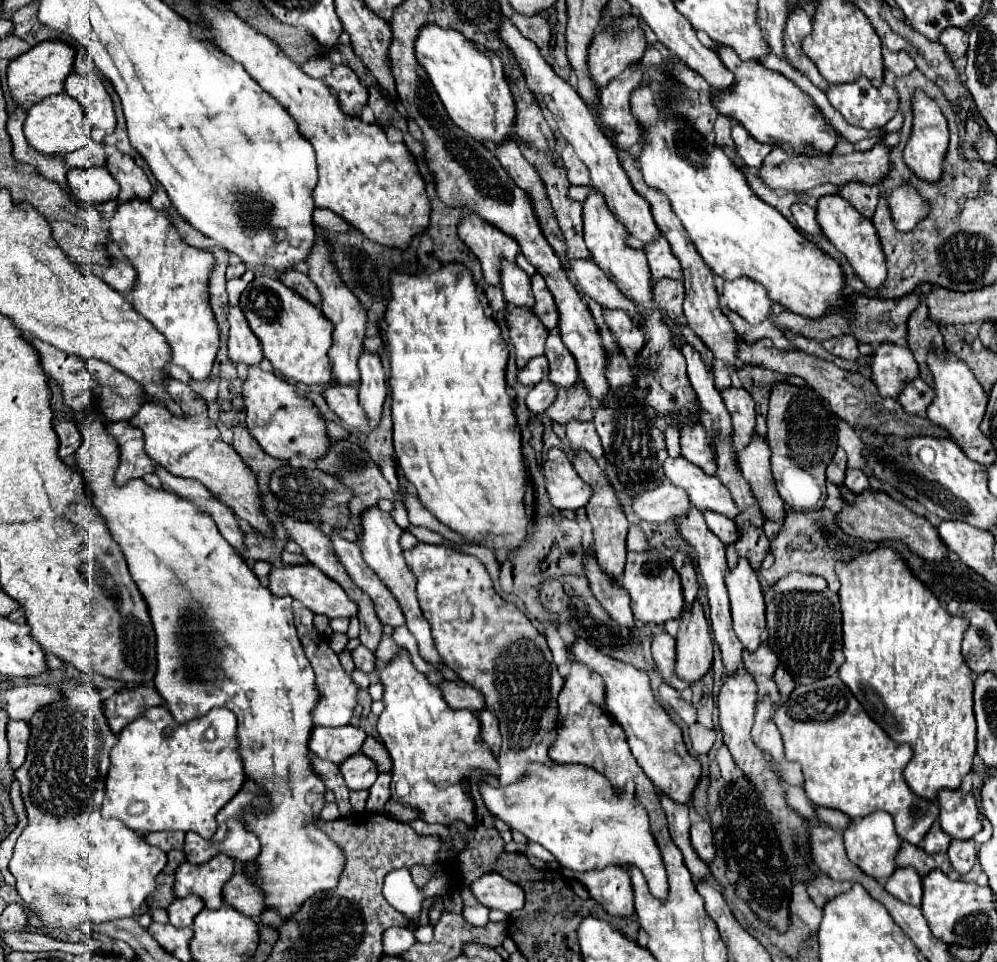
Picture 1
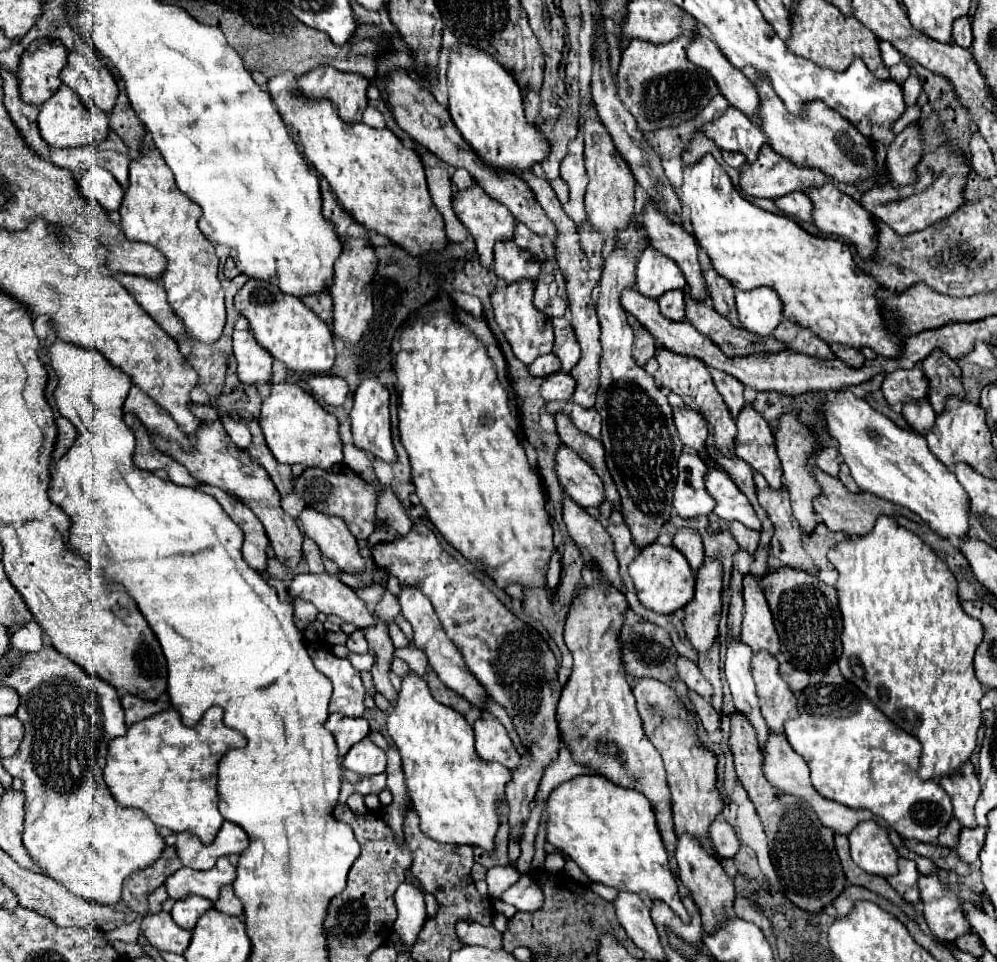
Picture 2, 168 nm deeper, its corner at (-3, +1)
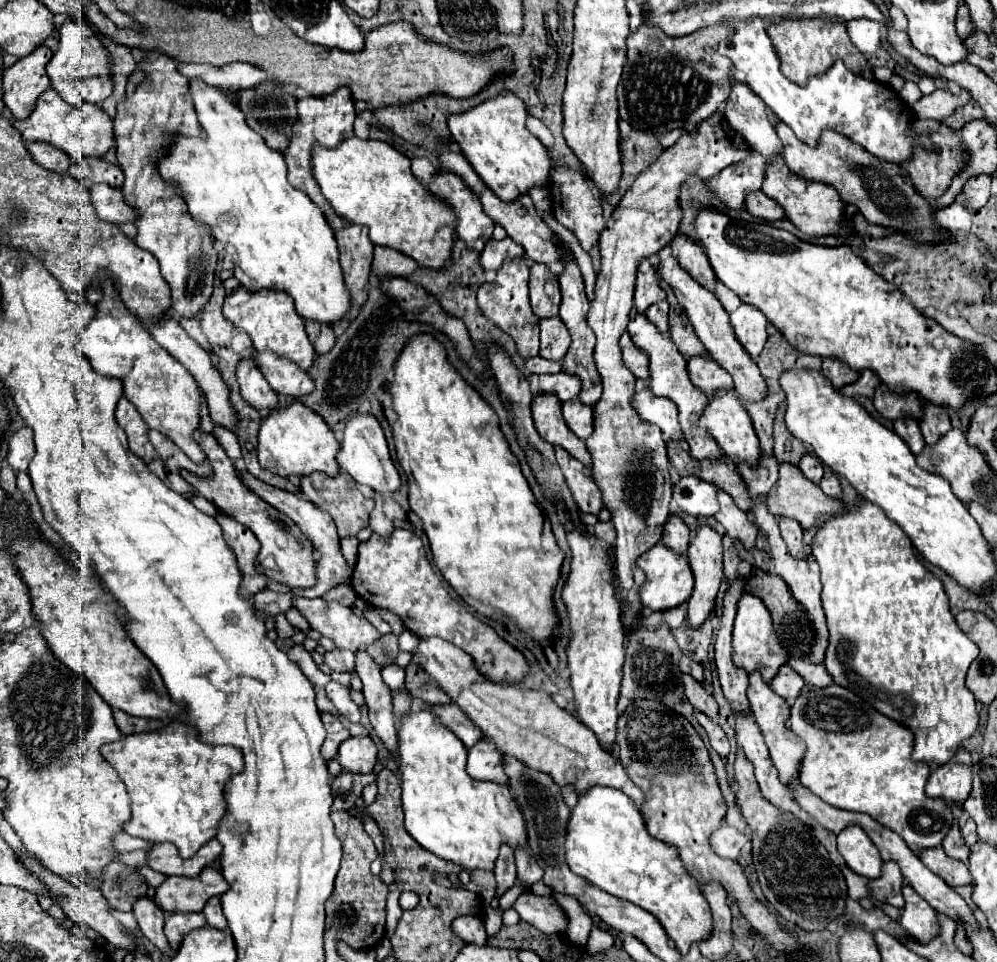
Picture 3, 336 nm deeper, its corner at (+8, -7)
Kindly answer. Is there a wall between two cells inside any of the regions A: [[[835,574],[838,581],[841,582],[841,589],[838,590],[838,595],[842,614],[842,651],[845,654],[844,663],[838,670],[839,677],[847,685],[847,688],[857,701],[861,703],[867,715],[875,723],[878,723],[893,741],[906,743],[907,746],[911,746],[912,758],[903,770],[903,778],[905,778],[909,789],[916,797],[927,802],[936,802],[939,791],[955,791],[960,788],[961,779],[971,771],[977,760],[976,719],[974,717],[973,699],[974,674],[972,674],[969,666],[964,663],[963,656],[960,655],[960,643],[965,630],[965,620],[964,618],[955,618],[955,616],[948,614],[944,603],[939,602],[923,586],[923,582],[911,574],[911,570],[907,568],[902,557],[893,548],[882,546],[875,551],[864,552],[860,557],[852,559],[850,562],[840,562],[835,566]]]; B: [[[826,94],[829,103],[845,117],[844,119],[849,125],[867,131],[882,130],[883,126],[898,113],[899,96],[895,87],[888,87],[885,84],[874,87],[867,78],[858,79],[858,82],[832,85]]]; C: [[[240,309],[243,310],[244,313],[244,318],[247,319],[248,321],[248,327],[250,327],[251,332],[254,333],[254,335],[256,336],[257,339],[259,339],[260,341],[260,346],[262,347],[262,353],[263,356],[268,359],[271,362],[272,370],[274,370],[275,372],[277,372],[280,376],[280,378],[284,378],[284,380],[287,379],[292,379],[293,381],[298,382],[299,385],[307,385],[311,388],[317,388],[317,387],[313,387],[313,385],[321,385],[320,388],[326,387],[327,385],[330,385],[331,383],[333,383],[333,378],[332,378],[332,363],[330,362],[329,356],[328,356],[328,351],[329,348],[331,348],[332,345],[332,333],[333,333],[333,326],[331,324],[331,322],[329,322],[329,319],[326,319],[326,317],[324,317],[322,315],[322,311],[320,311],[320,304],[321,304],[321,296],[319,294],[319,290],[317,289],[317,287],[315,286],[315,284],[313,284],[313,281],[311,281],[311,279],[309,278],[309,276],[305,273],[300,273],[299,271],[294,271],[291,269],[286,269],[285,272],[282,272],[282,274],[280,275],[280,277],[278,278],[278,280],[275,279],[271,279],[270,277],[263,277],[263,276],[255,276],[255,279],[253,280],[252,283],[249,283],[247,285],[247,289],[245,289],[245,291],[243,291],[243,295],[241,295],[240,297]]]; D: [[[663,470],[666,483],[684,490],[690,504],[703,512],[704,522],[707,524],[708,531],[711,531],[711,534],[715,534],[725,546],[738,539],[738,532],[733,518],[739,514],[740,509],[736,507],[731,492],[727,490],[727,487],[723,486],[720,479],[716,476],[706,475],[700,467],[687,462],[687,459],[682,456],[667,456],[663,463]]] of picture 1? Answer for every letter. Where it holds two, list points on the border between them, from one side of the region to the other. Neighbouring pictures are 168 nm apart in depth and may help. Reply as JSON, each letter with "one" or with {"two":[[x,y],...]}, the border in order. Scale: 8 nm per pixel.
{"A":"one","B":"one","C":{"two":[[278,280],[281,280],[318,307]]},"D":{"two":[[702,511],[714,510],[732,519]]}}

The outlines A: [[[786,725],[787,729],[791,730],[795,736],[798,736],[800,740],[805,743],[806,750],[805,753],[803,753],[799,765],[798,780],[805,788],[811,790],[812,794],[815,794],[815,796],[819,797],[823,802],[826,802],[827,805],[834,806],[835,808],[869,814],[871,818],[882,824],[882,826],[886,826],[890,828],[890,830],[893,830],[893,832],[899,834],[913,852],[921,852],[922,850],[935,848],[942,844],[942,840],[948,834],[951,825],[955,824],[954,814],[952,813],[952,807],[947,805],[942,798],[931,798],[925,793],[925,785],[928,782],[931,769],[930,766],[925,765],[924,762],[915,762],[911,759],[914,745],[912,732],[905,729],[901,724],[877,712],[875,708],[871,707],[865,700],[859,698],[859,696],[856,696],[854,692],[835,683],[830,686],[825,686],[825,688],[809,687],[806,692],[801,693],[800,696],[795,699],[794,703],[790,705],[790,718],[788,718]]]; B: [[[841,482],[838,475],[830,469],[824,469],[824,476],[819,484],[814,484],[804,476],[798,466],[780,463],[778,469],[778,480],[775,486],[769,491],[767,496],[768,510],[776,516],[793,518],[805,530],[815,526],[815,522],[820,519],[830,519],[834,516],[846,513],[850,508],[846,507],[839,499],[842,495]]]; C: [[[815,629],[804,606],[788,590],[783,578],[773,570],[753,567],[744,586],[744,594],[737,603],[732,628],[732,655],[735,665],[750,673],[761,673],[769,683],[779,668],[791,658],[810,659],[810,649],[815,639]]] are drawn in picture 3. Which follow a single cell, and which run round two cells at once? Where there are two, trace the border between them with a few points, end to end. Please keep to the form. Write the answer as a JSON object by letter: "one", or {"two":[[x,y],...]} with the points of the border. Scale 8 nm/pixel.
{"A":"one","B":{"two":[[818,485],[825,493],[838,499]]},"C":{"two":[[744,592],[753,593],[766,608],[772,621],[773,631],[786,651],[788,660]]}}

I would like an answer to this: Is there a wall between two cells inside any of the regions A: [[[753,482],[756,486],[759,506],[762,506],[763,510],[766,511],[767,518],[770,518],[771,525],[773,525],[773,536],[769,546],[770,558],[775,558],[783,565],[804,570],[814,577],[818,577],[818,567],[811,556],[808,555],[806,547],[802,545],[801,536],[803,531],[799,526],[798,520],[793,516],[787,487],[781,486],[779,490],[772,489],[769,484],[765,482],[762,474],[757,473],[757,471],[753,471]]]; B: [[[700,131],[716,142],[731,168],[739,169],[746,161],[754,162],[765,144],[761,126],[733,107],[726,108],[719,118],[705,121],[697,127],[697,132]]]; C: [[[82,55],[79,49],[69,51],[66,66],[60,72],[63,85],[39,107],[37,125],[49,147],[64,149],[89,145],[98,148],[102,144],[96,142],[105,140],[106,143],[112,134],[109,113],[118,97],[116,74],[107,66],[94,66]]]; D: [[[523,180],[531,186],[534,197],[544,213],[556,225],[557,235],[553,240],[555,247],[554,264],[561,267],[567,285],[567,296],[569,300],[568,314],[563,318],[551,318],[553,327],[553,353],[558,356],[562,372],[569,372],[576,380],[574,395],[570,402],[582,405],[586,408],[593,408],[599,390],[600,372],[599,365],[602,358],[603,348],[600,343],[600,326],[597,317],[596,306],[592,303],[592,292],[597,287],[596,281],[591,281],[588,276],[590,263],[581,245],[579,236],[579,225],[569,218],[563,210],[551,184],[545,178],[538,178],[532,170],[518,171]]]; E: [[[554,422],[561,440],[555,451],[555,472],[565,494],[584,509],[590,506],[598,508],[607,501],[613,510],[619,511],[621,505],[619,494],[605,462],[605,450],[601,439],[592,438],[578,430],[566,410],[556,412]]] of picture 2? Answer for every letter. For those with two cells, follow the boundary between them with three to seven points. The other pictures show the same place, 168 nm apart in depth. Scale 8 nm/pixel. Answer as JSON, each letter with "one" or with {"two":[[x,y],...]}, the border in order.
{"A":"one","B":{"two":[[721,150],[739,151],[747,160]]},"C":{"two":[[63,85],[67,85],[89,106],[95,105],[108,113]]},"D":{"two":[[567,314],[575,338],[580,346],[580,356],[569,370],[570,372]]},"E":{"two":[[561,443],[563,442],[571,447],[600,478],[605,500]]}}

